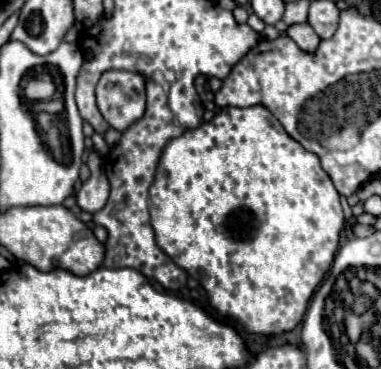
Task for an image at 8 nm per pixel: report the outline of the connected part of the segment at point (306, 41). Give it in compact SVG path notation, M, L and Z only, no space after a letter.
M295 23L287 29L287 35L303 49L303 51L315 51L319 41L317 33L313 31L313 27L309 27L309 23Z

